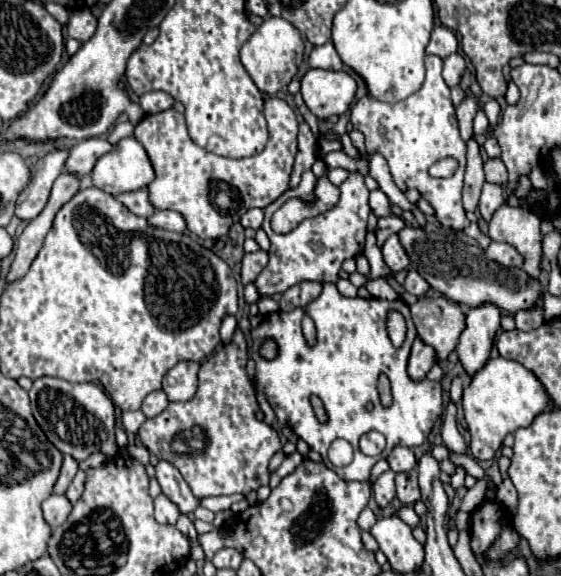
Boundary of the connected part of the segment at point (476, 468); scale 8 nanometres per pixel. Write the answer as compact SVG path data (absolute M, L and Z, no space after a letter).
M451 454L449 458L451 458L455 464L461 464L461 466L463 466L473 478L477 478L477 480L483 480L483 478L487 476L485 470L483 470L475 460L471 460L471 458L465 458L465 456L459 456L459 458L457 458L457 454Z

